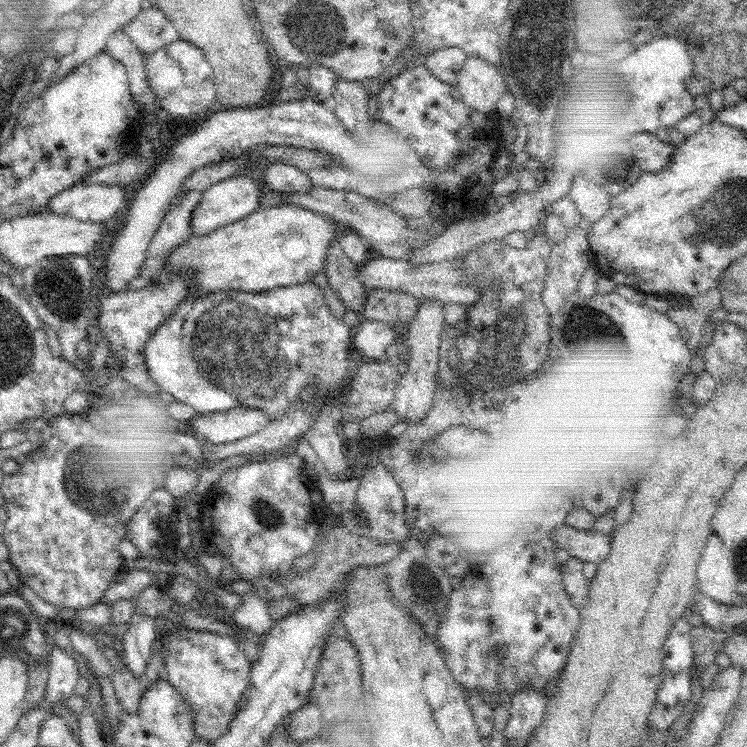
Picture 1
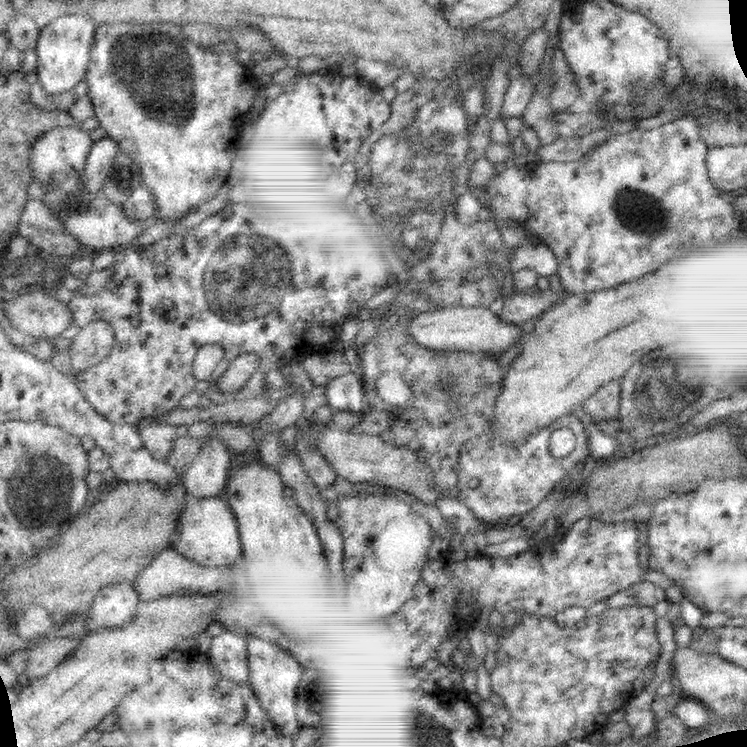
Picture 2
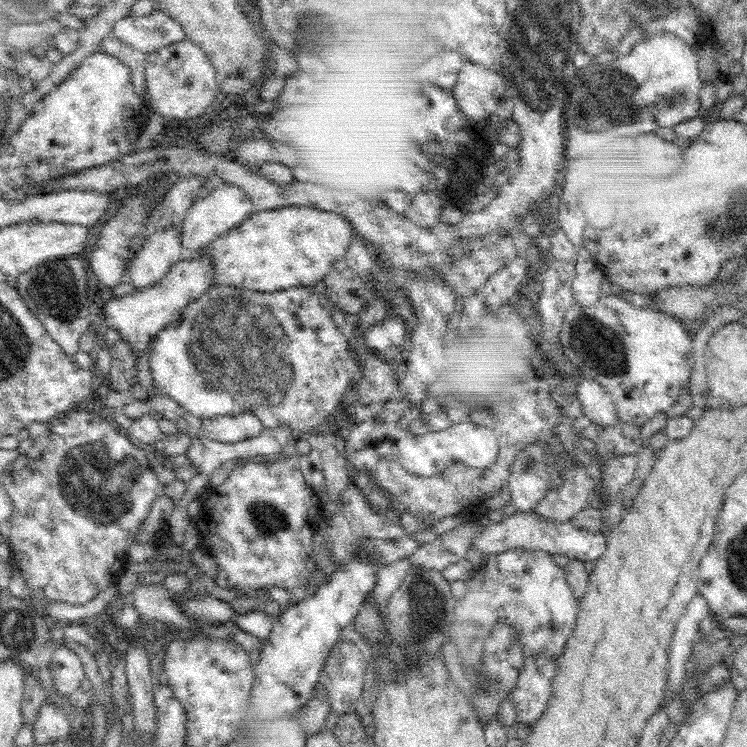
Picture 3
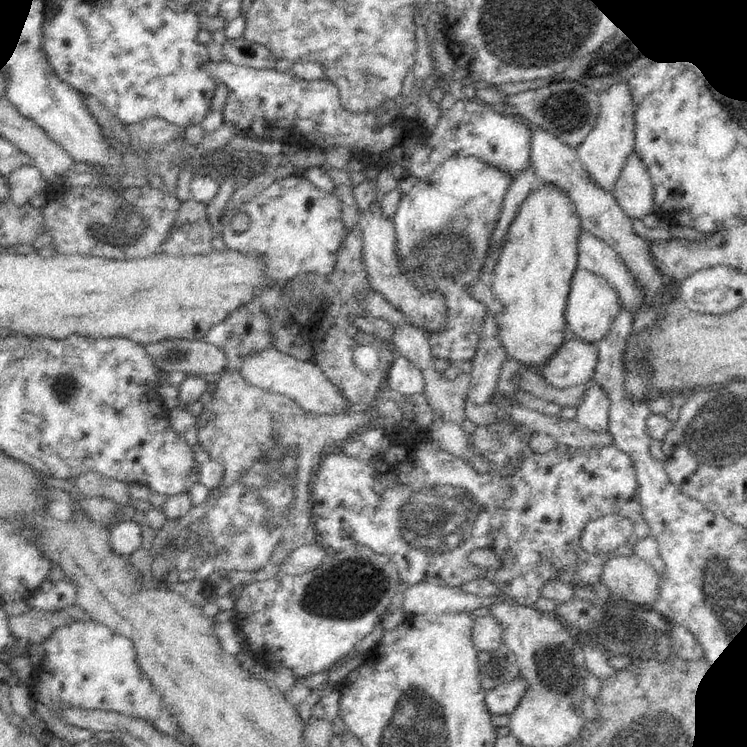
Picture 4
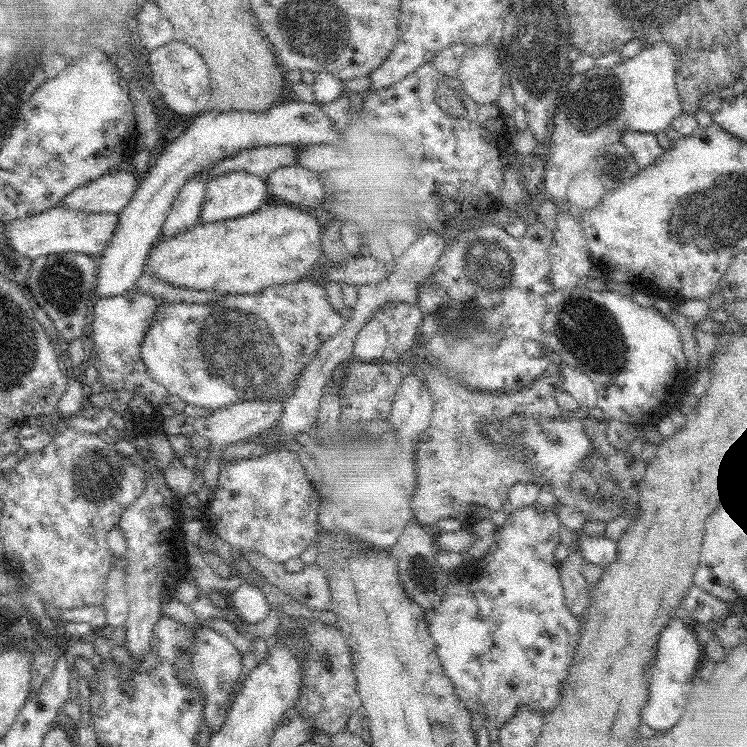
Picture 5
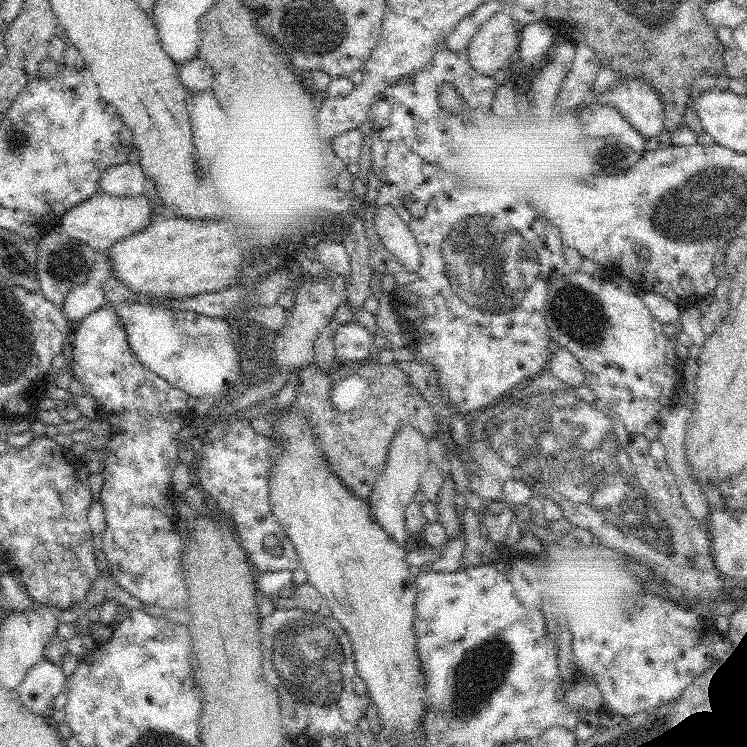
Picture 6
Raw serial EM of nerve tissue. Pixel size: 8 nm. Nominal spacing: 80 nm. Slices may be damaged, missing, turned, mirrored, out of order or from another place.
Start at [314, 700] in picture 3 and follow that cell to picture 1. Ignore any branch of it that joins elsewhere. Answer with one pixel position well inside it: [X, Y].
[306, 725]

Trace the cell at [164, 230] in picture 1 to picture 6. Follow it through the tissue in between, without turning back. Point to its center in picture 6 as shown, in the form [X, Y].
[212, 129]

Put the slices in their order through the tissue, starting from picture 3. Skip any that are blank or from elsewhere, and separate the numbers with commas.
3, 1, 5, 4, 2, 6

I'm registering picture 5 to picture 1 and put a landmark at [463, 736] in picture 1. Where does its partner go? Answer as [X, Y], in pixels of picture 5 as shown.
[463, 736]

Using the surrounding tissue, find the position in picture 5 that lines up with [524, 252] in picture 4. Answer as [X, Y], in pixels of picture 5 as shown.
[210, 271]

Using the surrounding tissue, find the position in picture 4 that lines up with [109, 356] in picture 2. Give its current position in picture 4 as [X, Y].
[597, 516]

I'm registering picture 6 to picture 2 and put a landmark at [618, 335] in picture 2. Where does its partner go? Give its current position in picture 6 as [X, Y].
[370, 621]

